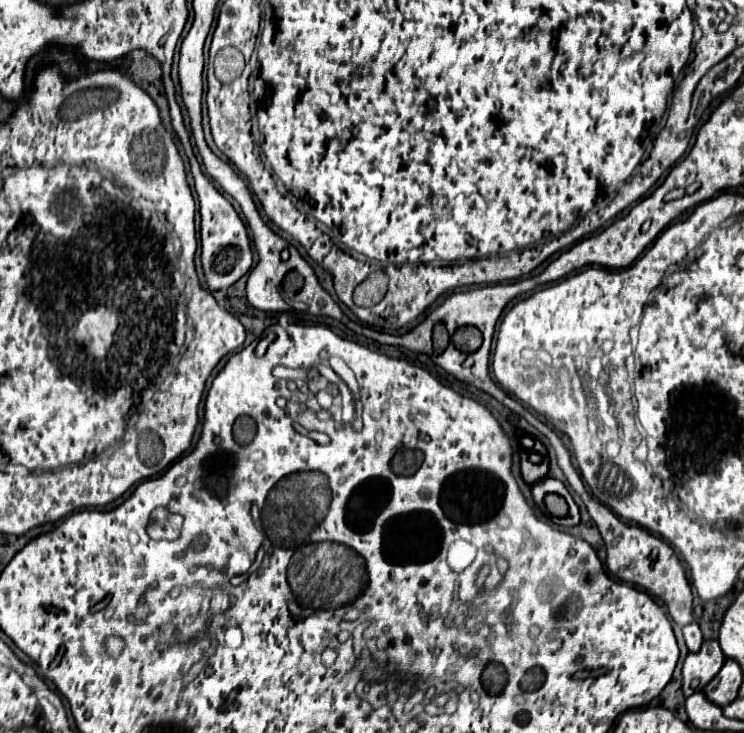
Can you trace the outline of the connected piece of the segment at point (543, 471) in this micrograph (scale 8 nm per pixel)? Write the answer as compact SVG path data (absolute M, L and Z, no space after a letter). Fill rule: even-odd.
M522 454L522 478L526 480L526 484L534 484L538 480L542 480L544 476L548 476L548 458L544 458L540 464L534 464L528 460L528 454Z

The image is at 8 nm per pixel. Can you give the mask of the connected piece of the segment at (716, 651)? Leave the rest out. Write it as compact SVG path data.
M706 640L696 654L688 654L682 668L682 692L690 696L700 692L722 668L726 656L716 640Z

